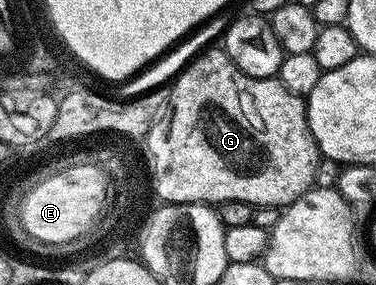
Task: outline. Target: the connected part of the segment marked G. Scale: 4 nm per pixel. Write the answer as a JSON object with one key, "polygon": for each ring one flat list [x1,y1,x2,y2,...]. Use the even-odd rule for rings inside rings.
{"polygon":[[206,48,188,66,184,67,172,79,172,82,173,86,168,87,168,105,165,106,163,113,154,119,150,129,146,131,143,155,143,162,147,167,152,193,154,195,157,193,161,197,160,201,162,203,200,202,202,204,218,204,217,202,246,202,249,208,284,208,299,196,303,196,308,190,314,189,317,181,319,151,317,142,313,139,313,133,309,127,307,102,302,95,288,90,282,84,280,77,256,78,255,76,247,76,233,63,231,56,227,56,224,48]]}

